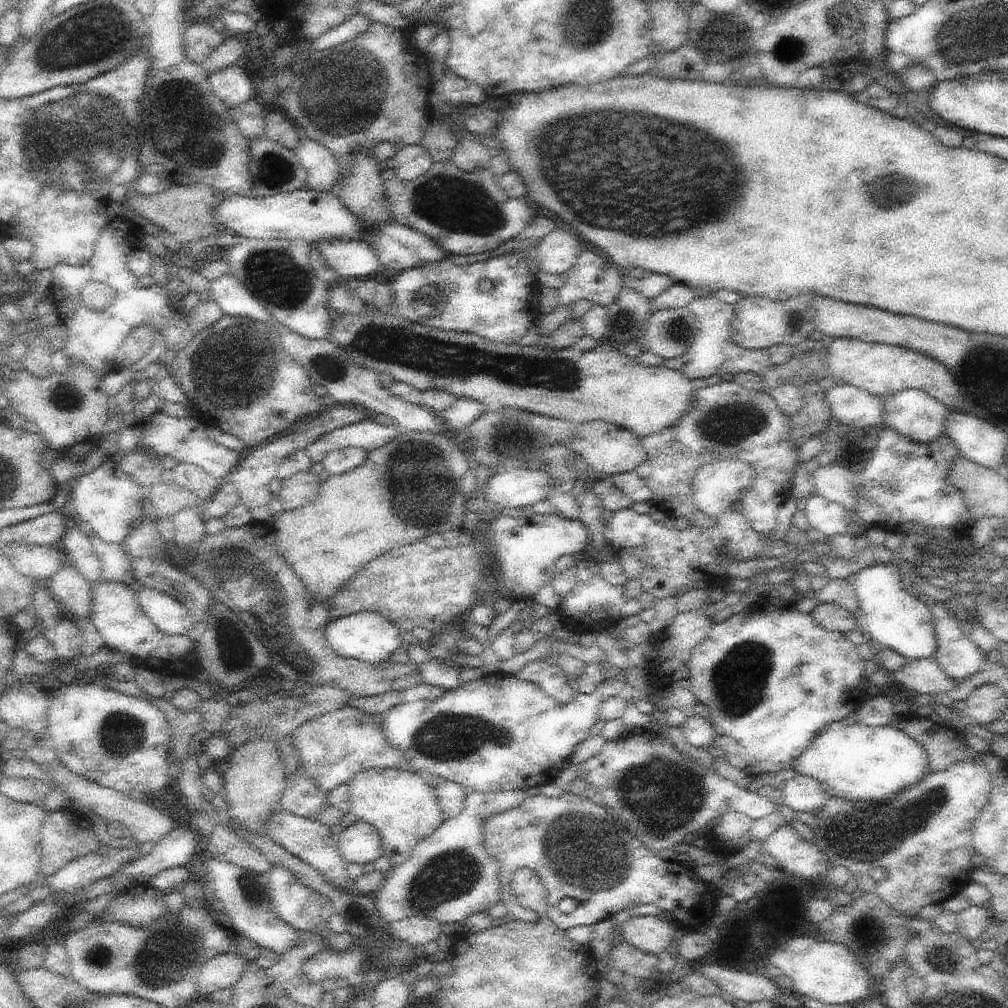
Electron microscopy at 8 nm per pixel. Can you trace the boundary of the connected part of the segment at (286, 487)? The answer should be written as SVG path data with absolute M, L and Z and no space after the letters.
M294 472L282 481L282 490L276 496L282 504L283 510L295 510L310 504L316 499L321 489L319 476L308 472Z

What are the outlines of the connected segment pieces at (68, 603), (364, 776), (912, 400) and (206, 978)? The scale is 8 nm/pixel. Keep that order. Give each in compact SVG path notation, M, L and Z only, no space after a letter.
M74 566L60 568L50 584L53 596L60 603L65 617L74 622L80 617L92 620L93 584Z
M396 768L362 770L349 784L351 813L356 815L356 820L368 822L380 832L383 854L390 858L393 869L406 862L413 849L431 836L444 822L444 814L442 814L435 790L429 786L427 779L424 780L424 777L416 772Z
M904 389L884 399L883 408L885 409L883 427L892 428L907 438L926 443L936 440L938 436L942 438L942 434L946 434L946 418L950 414L950 410L925 391Z
M236 953L216 954L214 958L206 959L198 974L198 988L202 997L224 988L234 988L248 962Z

